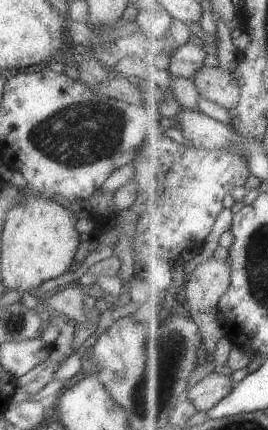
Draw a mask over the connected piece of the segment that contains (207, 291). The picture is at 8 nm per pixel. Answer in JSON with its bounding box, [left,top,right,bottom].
[187,258,232,312]

